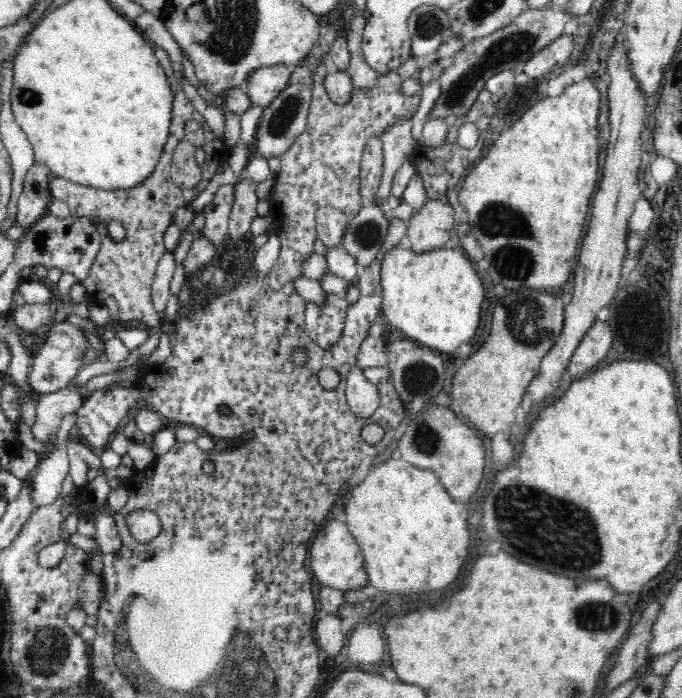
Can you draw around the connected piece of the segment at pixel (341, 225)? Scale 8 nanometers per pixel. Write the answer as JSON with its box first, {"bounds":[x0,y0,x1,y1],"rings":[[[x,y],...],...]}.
{"bounds":[315,207,348,246],"rings":[[[320,207],[315,212],[315,231],[324,245],[341,246],[341,236],[345,231],[348,217],[338,208]]]}

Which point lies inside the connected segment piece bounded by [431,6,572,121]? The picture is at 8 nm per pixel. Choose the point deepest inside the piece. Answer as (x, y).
(466, 72)

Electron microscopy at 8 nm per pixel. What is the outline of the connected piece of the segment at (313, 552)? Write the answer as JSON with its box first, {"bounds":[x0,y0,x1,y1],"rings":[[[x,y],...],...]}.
{"bounds":[308,520,369,592],"rings":[[[342,520],[326,522],[312,538],[308,552],[310,552],[310,570],[318,578],[319,586],[324,585],[344,592],[369,583],[360,548]]]}

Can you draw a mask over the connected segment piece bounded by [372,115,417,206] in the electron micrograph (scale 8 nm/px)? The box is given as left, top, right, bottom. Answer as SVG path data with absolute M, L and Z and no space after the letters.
M404 115L395 121L392 121L382 132L381 140L383 142L382 180L379 184L378 192L373 194L372 201L378 206L384 205L390 198L391 182L399 170L400 165L409 160L416 141L411 134L413 127L413 116Z

